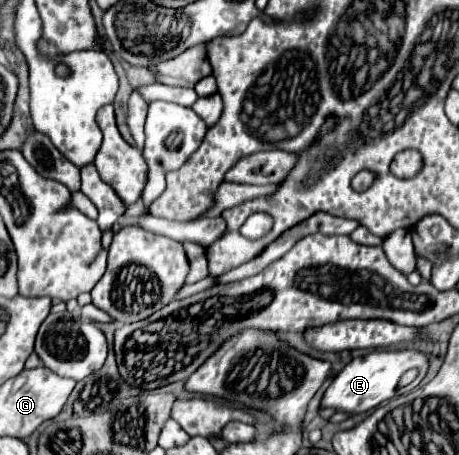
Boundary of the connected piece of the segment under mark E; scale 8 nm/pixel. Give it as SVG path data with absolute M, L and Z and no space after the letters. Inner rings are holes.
M402 349L402 351L374 351L368 353L364 357L356 357L352 359L328 385L328 389L324 391L322 399L320 399L320 407L330 407L336 411L344 411L348 415L356 415L356 413L364 413L370 411L374 407L378 407L380 403L398 397L398 395L406 395L410 393L414 387L418 387L418 383L424 379L428 371L428 359L426 355L414 351L414 349ZM416 369L418 375L412 383L408 385L400 385L400 379L406 371Z

